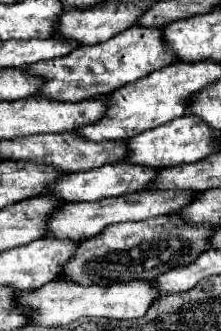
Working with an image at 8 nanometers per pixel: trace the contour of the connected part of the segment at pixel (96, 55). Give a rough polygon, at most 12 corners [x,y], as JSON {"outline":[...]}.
{"outline":[[160,28],[22,66],[36,96],[80,102],[174,64]]}

